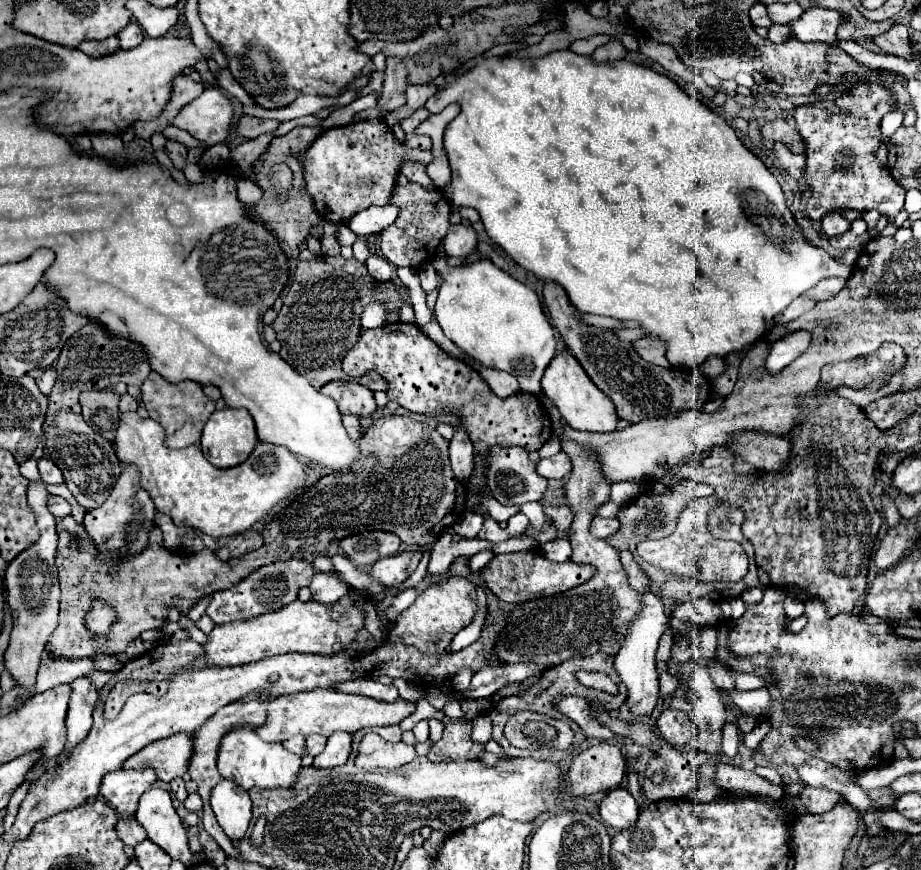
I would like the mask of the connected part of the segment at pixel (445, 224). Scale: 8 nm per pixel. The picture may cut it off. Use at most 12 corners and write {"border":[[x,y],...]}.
{"border":[[396,187],[400,215],[380,233],[392,265],[436,255],[452,209],[438,189]]}

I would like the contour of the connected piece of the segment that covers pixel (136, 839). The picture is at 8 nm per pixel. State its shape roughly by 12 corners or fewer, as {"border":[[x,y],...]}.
{"border":[[118,819],[118,837],[134,847],[146,839],[136,819]]}

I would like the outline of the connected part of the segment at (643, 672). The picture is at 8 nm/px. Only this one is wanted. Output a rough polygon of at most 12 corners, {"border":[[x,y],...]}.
{"border":[[646,593],[616,655],[634,717],[658,703],[654,657],[668,629],[664,599]]}

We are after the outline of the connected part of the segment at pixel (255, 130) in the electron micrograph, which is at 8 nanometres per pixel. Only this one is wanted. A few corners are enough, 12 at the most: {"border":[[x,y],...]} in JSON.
{"border":[[242,115],[234,127],[242,137],[254,139],[274,131],[274,119]]}

